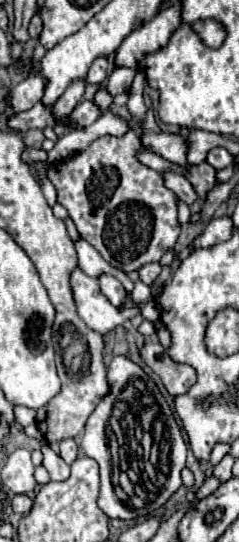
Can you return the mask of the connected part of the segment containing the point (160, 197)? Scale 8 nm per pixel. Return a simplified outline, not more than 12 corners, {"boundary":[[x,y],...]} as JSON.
{"boundary":[[134,126],[46,168],[80,238],[124,272],[180,234]]}

